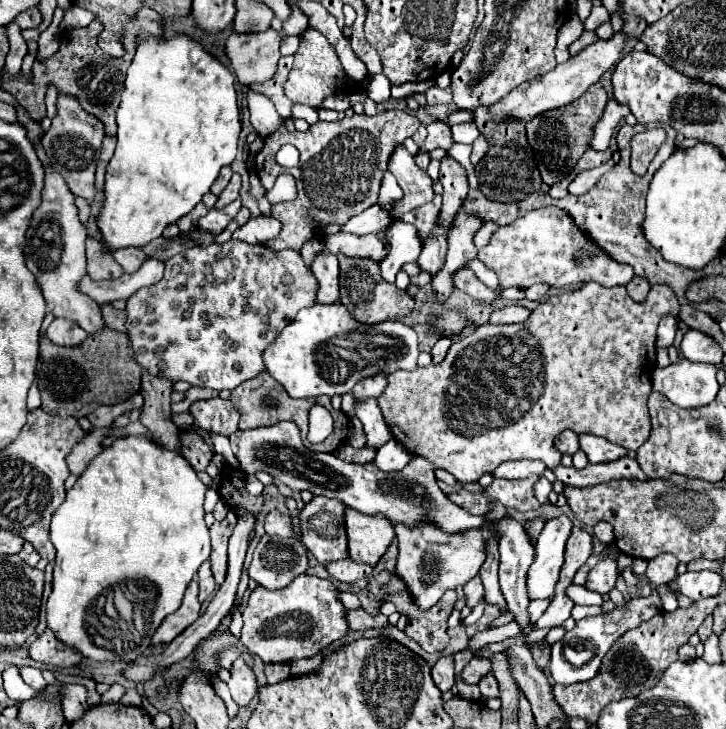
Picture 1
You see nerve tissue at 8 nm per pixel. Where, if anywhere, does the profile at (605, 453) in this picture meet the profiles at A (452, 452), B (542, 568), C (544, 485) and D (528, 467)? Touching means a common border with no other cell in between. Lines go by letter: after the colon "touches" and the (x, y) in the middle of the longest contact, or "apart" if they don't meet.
A: touches (604, 439)
B: apart
C: apart
D: apart

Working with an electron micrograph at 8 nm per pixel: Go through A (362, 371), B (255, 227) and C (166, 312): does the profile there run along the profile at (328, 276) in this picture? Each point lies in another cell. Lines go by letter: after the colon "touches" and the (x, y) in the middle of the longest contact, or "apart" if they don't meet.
A: touches (327, 303)
B: apart
C: touches (316, 283)

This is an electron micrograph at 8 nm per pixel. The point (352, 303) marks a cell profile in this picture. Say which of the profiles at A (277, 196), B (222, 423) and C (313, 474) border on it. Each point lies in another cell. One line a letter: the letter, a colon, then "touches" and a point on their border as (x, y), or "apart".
A: apart
B: apart
C: apart

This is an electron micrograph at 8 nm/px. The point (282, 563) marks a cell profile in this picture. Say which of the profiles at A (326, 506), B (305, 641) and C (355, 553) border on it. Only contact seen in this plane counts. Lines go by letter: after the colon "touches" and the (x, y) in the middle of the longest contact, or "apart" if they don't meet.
A: touches (304, 544)
B: touches (283, 587)
C: apart

